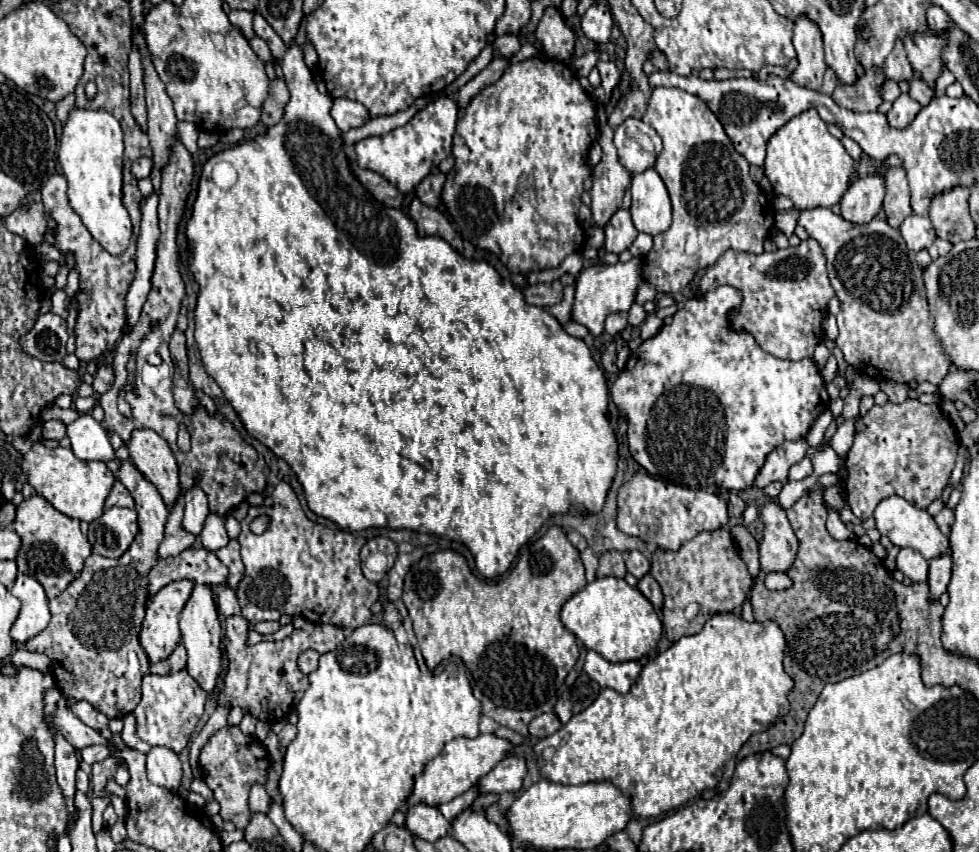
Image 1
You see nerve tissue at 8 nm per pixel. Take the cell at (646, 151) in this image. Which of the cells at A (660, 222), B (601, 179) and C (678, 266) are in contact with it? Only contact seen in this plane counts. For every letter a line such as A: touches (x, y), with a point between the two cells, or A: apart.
A: touches (642, 170)
B: touches (617, 155)
C: touches (657, 134)

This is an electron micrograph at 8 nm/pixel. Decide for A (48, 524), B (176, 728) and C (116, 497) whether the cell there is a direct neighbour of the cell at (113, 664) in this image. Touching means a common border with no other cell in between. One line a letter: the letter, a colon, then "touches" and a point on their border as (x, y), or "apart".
A: touches (73, 579)
B: touches (140, 693)
C: touches (127, 490)

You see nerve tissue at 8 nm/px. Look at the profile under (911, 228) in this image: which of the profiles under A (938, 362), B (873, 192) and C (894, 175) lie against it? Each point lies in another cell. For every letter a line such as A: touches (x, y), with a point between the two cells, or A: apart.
A: touches (905, 241)
B: apart
C: touches (903, 219)

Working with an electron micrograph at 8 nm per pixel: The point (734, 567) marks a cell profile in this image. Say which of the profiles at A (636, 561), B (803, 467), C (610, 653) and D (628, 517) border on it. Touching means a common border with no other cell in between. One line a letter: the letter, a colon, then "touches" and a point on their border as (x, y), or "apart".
A: touches (650, 564)
B: apart
C: touches (661, 624)
D: touches (689, 539)

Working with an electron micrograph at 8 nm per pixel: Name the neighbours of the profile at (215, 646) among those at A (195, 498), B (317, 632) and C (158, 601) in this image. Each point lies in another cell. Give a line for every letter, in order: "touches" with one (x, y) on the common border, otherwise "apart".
A: apart
B: touches (223, 670)
C: touches (181, 613)

